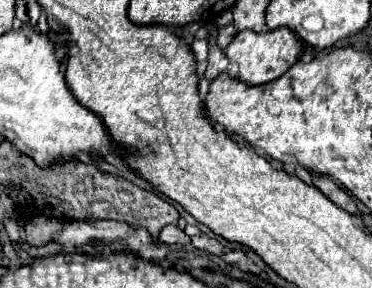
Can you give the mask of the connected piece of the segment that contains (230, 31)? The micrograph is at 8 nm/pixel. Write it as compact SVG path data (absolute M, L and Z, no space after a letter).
M233 23L219 28L217 44L221 49L225 49L237 34Z

